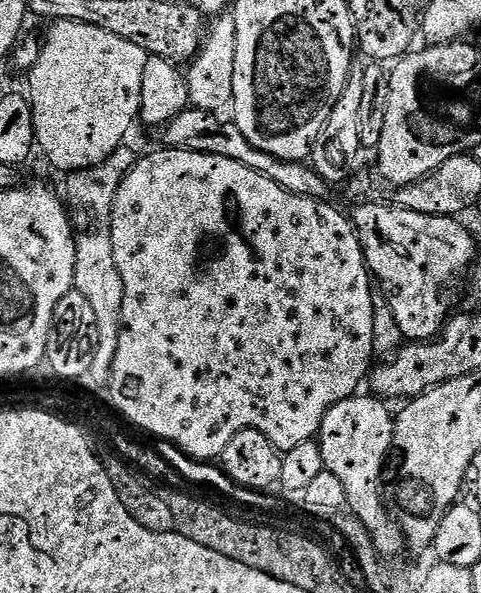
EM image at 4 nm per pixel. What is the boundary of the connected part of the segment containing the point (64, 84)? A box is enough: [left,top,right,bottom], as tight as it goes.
[29,19,148,173]

